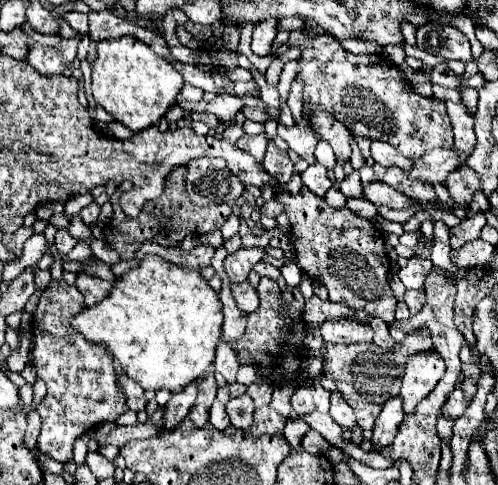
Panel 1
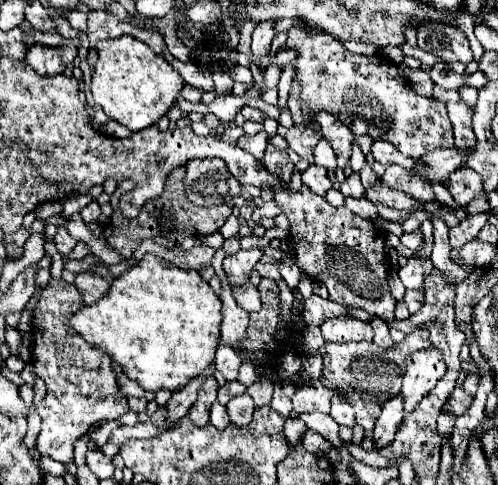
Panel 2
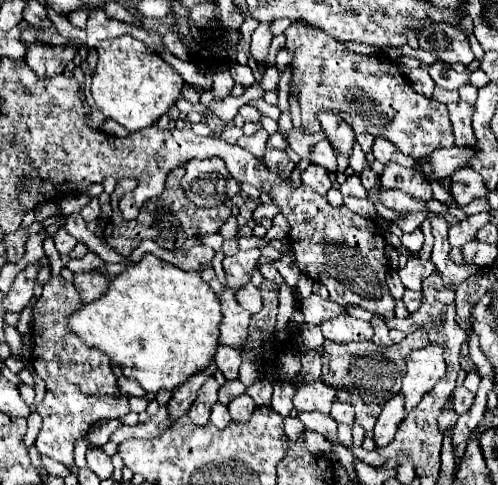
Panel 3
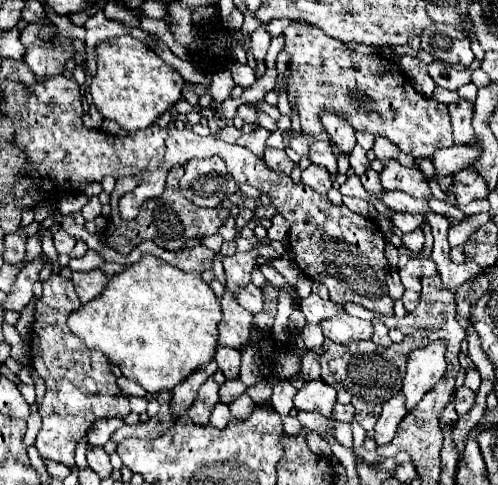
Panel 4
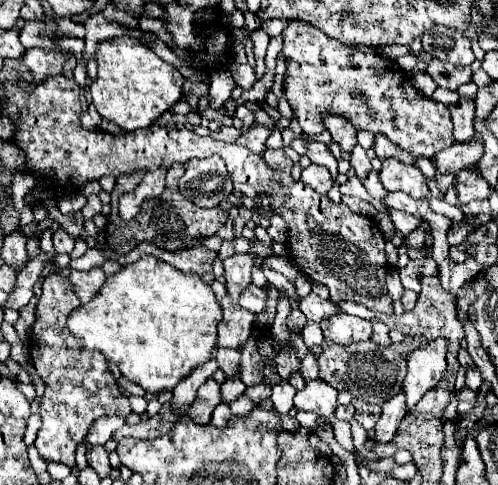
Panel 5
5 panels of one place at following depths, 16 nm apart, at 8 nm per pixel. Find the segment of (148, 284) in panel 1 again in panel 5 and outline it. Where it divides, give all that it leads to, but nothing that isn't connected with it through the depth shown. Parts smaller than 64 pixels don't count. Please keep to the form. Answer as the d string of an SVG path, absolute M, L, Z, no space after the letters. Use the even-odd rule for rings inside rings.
M144 254L138 262L124 266L118 274L110 276L94 300L82 304L68 316L70 332L88 348L102 352L112 364L116 364L128 380L140 384L146 392L158 394L162 390L174 390L194 368L212 358L218 338L218 322L222 320L222 308L212 288L202 282L194 272L180 272L174 266Z

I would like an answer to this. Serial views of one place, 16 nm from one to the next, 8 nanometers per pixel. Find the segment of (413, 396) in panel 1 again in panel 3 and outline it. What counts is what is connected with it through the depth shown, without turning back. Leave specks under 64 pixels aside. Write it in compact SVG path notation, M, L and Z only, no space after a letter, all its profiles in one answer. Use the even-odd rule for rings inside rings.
M430 344L428 348L416 350L406 358L406 374L402 382L402 396L406 412L414 410L416 404L426 396L436 382L446 374L446 362L442 348Z

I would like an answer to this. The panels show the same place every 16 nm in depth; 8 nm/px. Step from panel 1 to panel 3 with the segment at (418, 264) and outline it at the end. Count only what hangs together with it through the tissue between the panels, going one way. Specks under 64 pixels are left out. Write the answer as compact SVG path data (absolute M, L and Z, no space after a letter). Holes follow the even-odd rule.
M418 256L408 258L408 264L398 270L402 284L408 290L422 290L422 280L434 272L434 262Z

